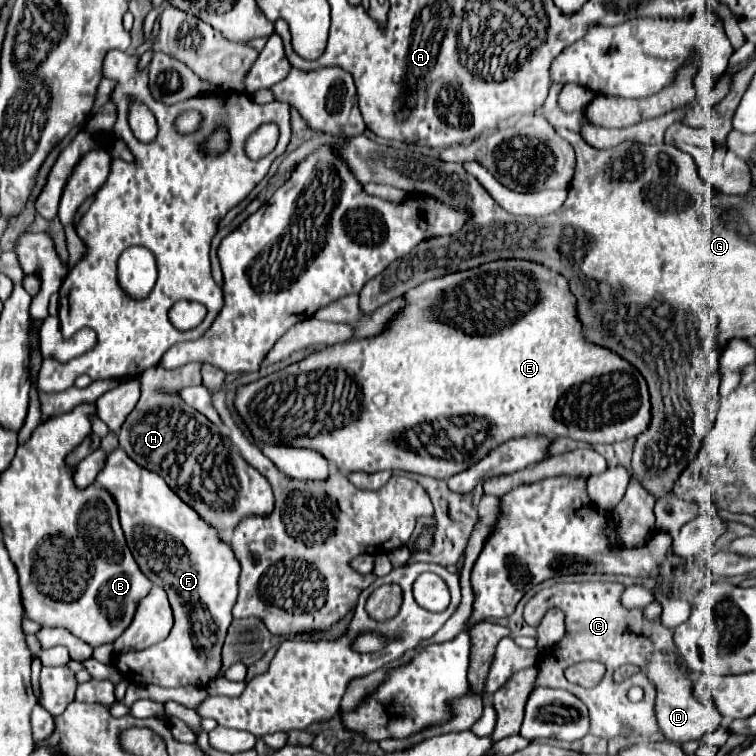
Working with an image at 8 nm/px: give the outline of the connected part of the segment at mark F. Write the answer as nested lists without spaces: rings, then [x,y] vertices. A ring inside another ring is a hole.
[[[122,449],[108,453],[94,485],[114,495],[126,543],[140,571],[158,585],[138,603],[132,625],[114,641],[114,651],[122,653],[116,655],[116,669],[138,685],[206,687],[220,673],[220,649],[238,595],[238,559],[230,547],[218,539],[216,531],[206,525],[160,475],[136,465]],[[194,623],[200,627],[200,637],[194,631]]]

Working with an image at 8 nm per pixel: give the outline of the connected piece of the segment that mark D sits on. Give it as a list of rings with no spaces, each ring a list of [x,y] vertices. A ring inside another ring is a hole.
[[[654,653],[650,659],[650,667],[646,671],[658,689],[656,707],[654,707],[656,709],[656,723],[668,741],[682,745],[692,739],[702,739],[702,735],[708,735],[710,731],[714,731],[720,725],[722,717],[720,717],[718,709],[714,705],[706,707],[692,697],[692,679],[686,675],[686,671],[682,671],[682,669],[678,671],[674,655]]]

